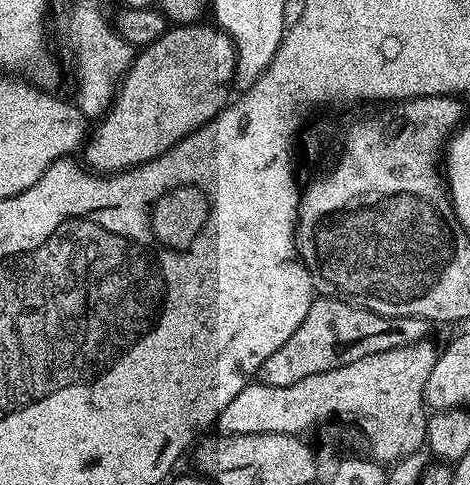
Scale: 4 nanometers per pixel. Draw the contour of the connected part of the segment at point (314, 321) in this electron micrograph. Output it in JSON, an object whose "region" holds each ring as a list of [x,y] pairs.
{"region":[[[317,297],[313,305],[309,305],[305,321],[297,325],[293,337],[289,337],[289,341],[285,341],[285,345],[281,345],[265,365],[261,365],[257,379],[269,385],[293,385],[293,381],[301,381],[301,377],[341,369],[341,365],[369,357],[369,353],[381,353],[385,349],[426,340],[427,330],[429,324],[426,319],[378,315],[374,309],[347,303],[344,299]]]}

